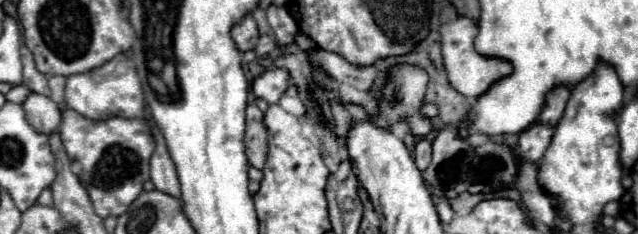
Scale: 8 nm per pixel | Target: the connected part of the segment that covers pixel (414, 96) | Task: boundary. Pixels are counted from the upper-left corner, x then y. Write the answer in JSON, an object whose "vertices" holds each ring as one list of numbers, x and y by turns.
{"vertices":[[393,65,389,69,389,79,379,95,379,119,391,123,407,123,411,129,411,135,415,137,427,137,431,133,431,119,425,117,421,113,423,107,423,95,427,91,427,71,423,71,423,67,415,67,415,65]]}

